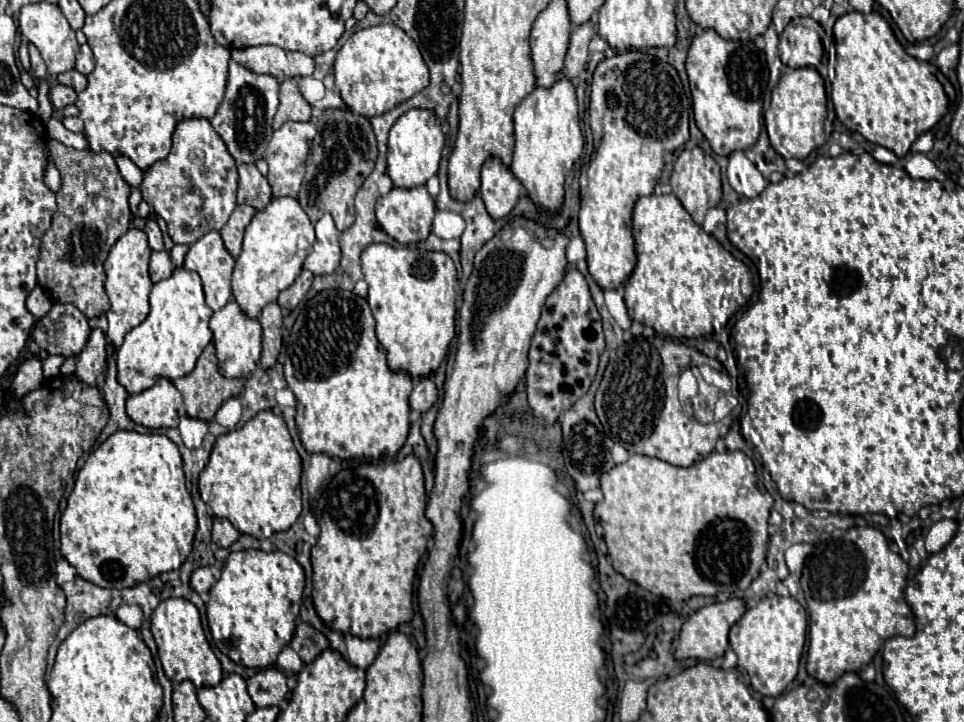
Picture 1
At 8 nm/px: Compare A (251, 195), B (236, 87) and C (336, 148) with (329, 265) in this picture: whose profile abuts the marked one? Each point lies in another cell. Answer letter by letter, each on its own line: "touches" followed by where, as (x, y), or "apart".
A: apart
B: apart
C: touches (332, 219)

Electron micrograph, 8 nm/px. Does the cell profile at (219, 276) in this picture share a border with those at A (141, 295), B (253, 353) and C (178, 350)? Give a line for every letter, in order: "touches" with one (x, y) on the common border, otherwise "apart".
A: apart
B: touches (223, 305)
C: touches (202, 286)

